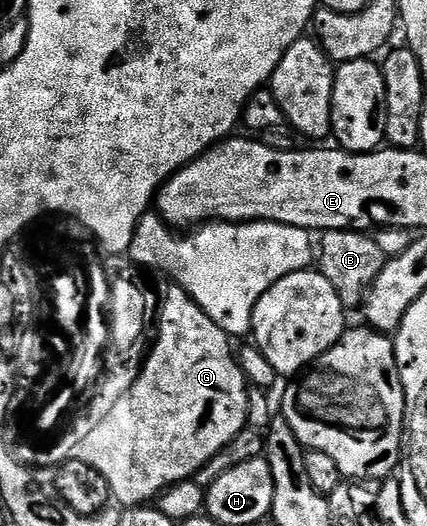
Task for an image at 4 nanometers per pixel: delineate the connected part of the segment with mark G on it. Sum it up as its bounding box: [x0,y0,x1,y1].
[73,284,249,508]

